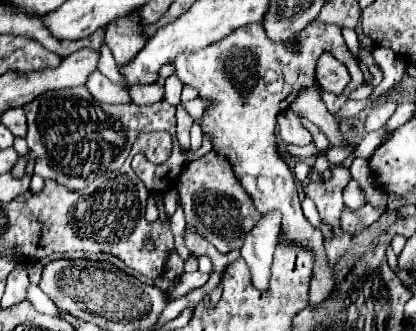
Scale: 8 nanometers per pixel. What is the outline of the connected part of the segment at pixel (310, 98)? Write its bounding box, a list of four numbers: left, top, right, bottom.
[290,85,346,147]

